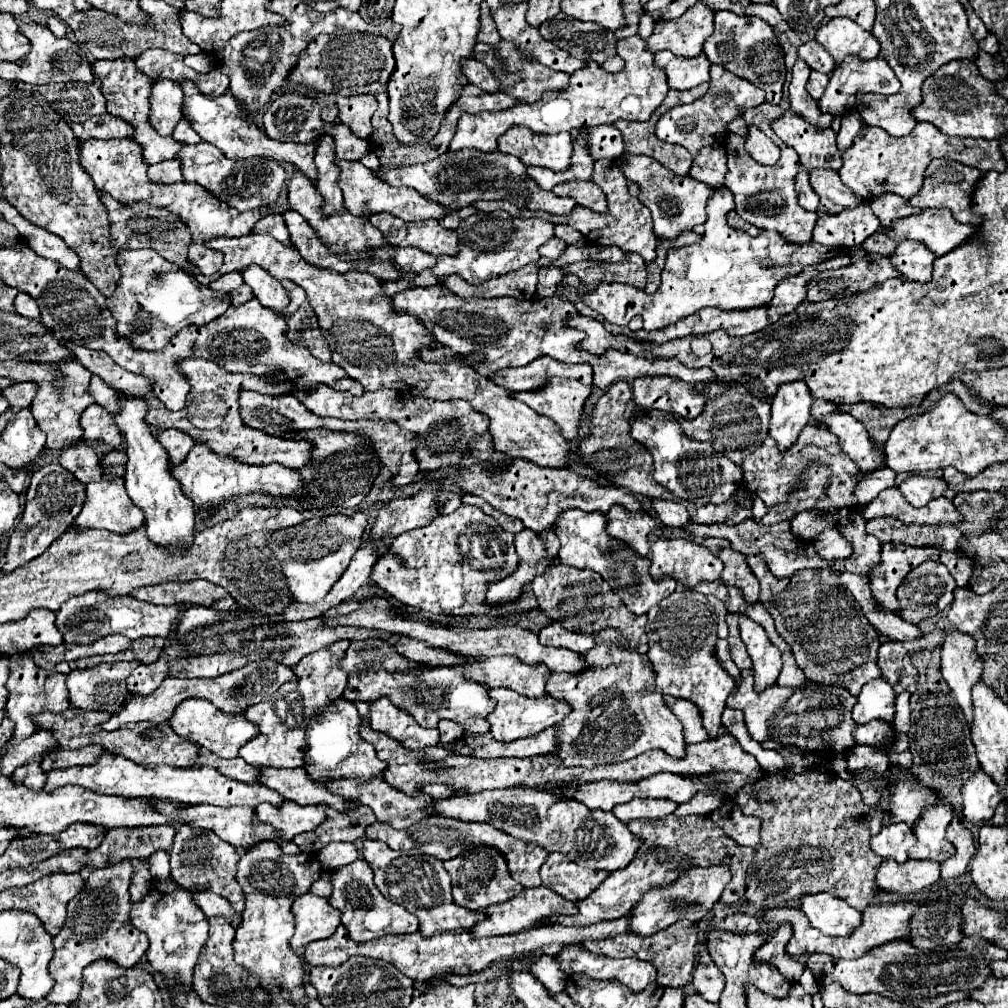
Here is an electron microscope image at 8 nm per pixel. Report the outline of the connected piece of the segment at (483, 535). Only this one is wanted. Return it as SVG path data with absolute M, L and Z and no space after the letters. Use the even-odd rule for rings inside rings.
M461 503L457 511L453 511L451 515L439 515L427 527L397 535L391 543L389 553L379 557L379 561L375 563L371 581L401 603L419 607L431 615L489 615L499 607L497 603L485 607L489 583L497 583L501 577L511 575L515 567L517 553L513 547L513 535L507 533L493 517L485 515L479 507ZM397 557L403 557L405 565L401 565Z

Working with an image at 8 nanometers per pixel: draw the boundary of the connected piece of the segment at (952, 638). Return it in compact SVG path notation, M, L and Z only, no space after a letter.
M945 631L945 641L941 645L941 673L963 709L967 723L971 723L971 687L981 681L983 673L983 659L973 651L975 639L971 639L971 635Z

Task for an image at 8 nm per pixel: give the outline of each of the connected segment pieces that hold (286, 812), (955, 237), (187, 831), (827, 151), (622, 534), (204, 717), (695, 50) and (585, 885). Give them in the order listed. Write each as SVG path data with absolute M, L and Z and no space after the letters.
M293 801L283 803L283 807L271 807L271 803L261 803L255 809L255 819L273 825L279 831L279 841L291 841L303 831L313 831L325 819L325 807L299 807Z
M923 209L919 215L899 219L895 227L887 227L887 233L895 241L913 239L923 243L935 255L945 255L967 241L975 233L975 227L957 223L947 209Z
M183 825L175 833L175 843L169 855L171 855L171 877L179 885L189 887L191 891L211 891L229 899L231 905L235 907L235 923L239 923L245 899L239 883L235 881L239 853L235 847L231 847L231 843L223 843L223 839L219 839L213 831L199 831L197 827Z
M787 109L781 117L771 121L771 129L783 143L791 145L797 155L799 163L807 169L823 167L839 171L841 155L835 145L835 133L831 129L819 129L805 123L795 111Z
M611 507L607 511L607 533L615 539L629 543L639 555L649 557L649 535L659 533L657 523L645 511L627 511L625 507Z
M185 699L183 703L179 703L179 707L175 707L175 715L171 715L169 723L177 735L197 743L199 747L209 749L223 759L237 757L237 751L259 733L259 727L247 721L245 715L227 715L225 711L219 711L213 703L207 703L207 699Z
M703 3L687 9L679 19L657 21L647 49L657 53L667 49L679 57L697 57L703 53L703 41L713 33L713 11Z
M549 853L539 869L539 875L543 887L553 889L565 899L581 901L607 877L607 871L583 869L567 861L563 853Z

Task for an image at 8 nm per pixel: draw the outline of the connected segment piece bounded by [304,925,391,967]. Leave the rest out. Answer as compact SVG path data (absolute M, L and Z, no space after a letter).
M343 925L337 927L337 931L327 937L309 943L305 947L304 959L311 967L337 967L345 963L353 955L369 955L379 957L383 949L391 949L385 941L369 941L369 943L355 943Z

